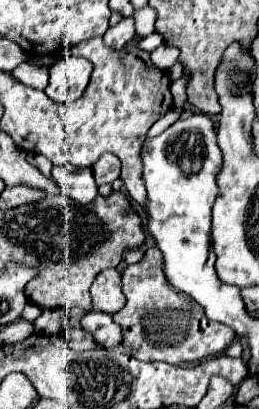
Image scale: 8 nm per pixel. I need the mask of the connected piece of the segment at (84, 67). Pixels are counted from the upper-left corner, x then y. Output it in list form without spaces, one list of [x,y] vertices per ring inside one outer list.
[[[64,56],[50,68],[50,82],[46,94],[54,102],[74,102],[82,96],[92,76],[92,62],[88,58]]]

